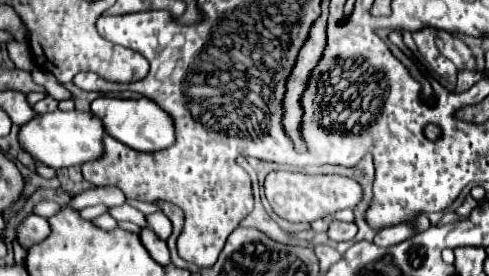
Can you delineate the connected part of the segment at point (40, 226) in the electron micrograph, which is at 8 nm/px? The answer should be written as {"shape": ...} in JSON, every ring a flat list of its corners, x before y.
{"shape":[[29,215,17,231,19,231,19,239,17,239,19,245,23,249,29,249,31,245,41,243,51,233,51,227,49,227,47,219,43,219,39,215]]}

